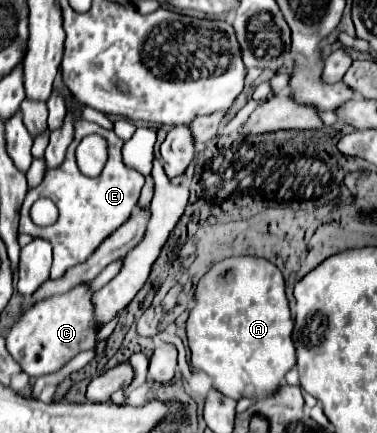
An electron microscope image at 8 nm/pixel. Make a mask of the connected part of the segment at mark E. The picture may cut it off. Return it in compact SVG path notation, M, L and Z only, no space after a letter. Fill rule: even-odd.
M77 120L75 138L73 138L71 146L67 148L67 156L65 156L63 164L47 170L43 174L41 184L27 192L25 202L21 206L19 232L31 234L35 238L45 238L53 246L51 278L61 278L67 268L71 268L79 262L85 262L89 258L89 254L93 254L95 248L131 216L131 210L135 208L141 188L145 184L145 176L141 172L125 166L121 148L123 148L123 140L117 138L117 134L113 134L113 130L107 130L93 122ZM89 134L101 134L109 142L109 160L99 178L87 178L85 174L79 172L79 168L75 164L75 148ZM39 198L51 198L55 202L55 206L59 208L59 220L53 226L47 226L43 230L39 230L39 226L35 226L29 218L29 208Z

